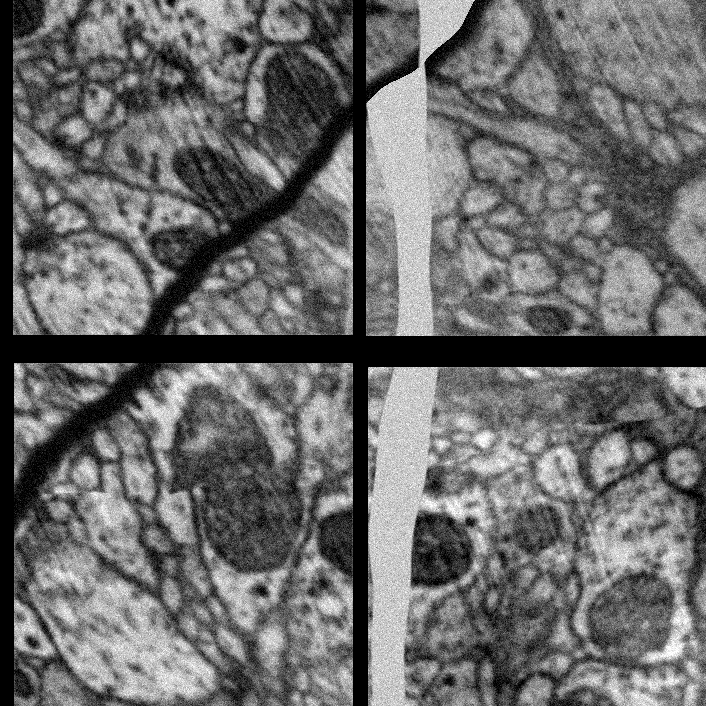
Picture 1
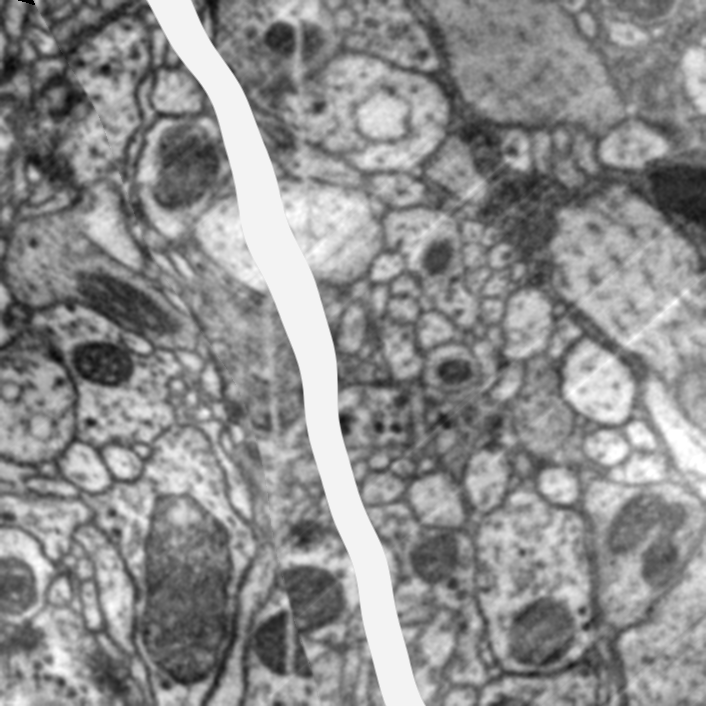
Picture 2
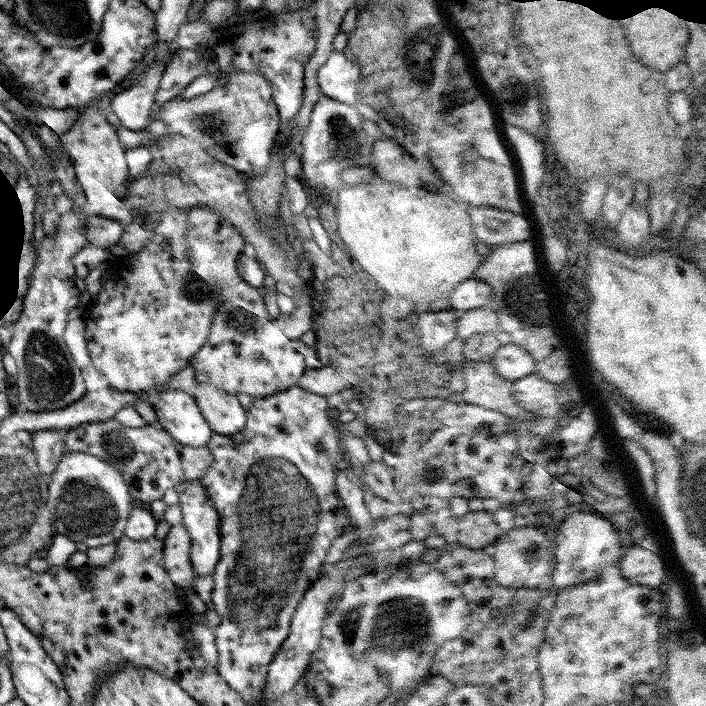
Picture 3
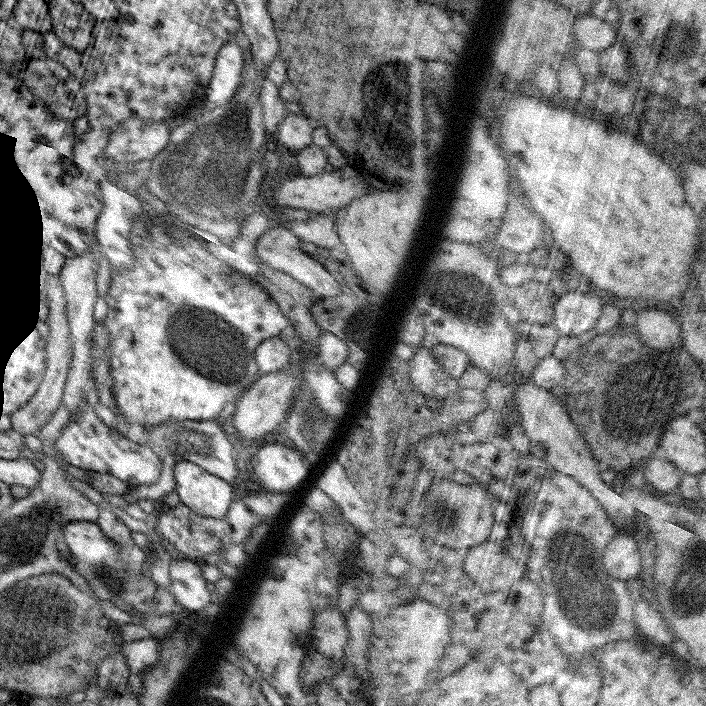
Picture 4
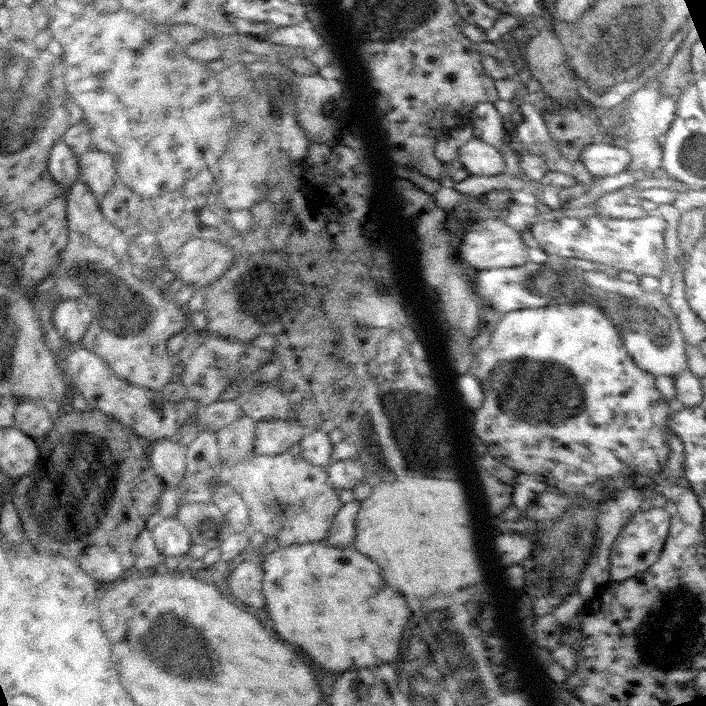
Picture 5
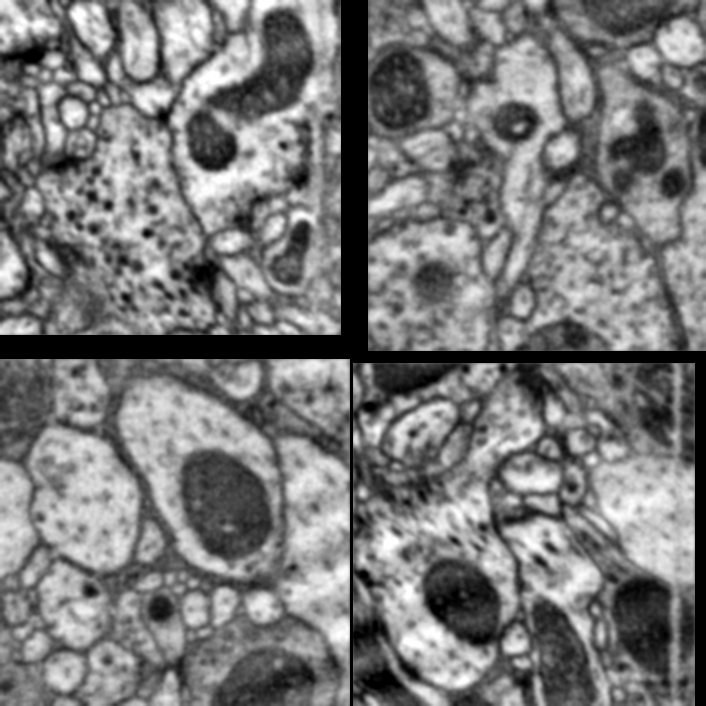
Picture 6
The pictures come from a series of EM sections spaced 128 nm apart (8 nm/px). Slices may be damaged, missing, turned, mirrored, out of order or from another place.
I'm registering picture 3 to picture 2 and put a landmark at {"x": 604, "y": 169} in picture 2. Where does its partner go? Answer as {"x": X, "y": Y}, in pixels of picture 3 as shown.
{"x": 668, "y": 257}

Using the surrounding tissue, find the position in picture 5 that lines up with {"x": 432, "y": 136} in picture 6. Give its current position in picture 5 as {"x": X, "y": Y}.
{"x": 215, "y": 266}

